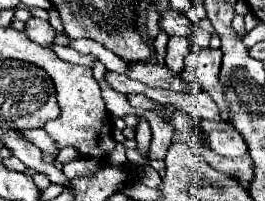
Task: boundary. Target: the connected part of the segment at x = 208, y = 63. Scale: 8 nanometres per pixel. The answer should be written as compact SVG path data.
M219 48L189 50L189 54L185 56L185 68L181 78L189 82L195 90L207 92L221 108L225 122L231 122L231 110L227 106L227 100L223 96L223 86L219 82L219 68L221 68Z

